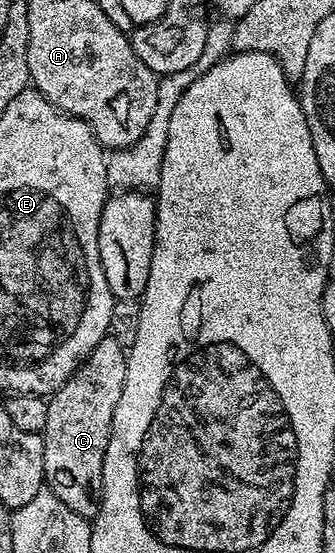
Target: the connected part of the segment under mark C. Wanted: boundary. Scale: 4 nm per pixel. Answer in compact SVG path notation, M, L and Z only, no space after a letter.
M105 337L79 369L57 391L52 392L48 399L44 436L44 482L47 490L53 491L74 513L85 517L95 516L100 501L102 485L102 469L106 457L106 445L110 441L114 409L118 409L118 397L122 397L122 385L126 385L126 369L128 361L125 348L113 337Z

